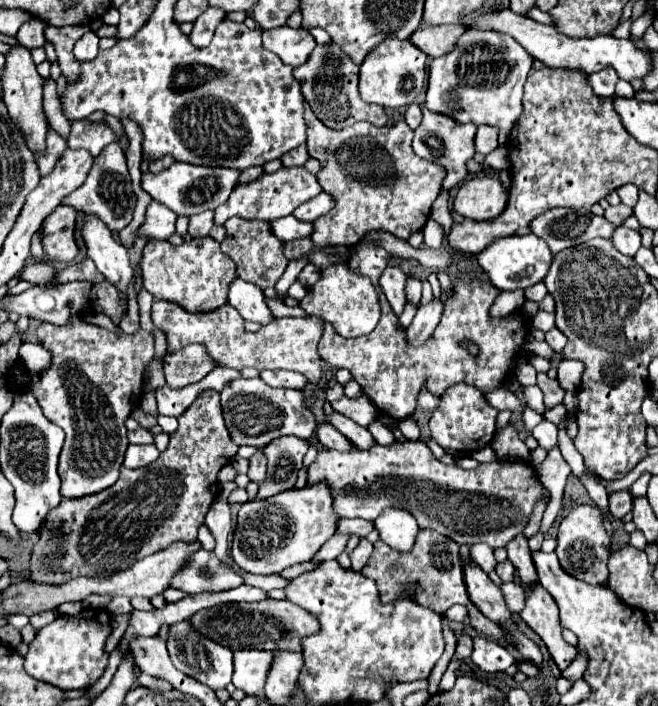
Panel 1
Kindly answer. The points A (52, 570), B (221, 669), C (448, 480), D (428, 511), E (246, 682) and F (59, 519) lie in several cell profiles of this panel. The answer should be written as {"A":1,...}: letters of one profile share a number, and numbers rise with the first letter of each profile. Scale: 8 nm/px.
{"A":1,"B":2,"C":3,"D":3,"E":4,"F":1}

